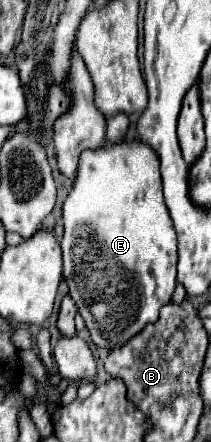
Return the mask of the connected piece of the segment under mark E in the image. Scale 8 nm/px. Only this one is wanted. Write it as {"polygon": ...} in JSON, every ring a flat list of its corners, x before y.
{"polygon":[[119,142,109,148,83,152,77,180,63,204,63,224,63,276,69,284,69,296,85,318,91,340,99,348,119,348,159,318,161,306,171,302,177,283,177,234,163,204,159,158,155,152,141,142]]}

